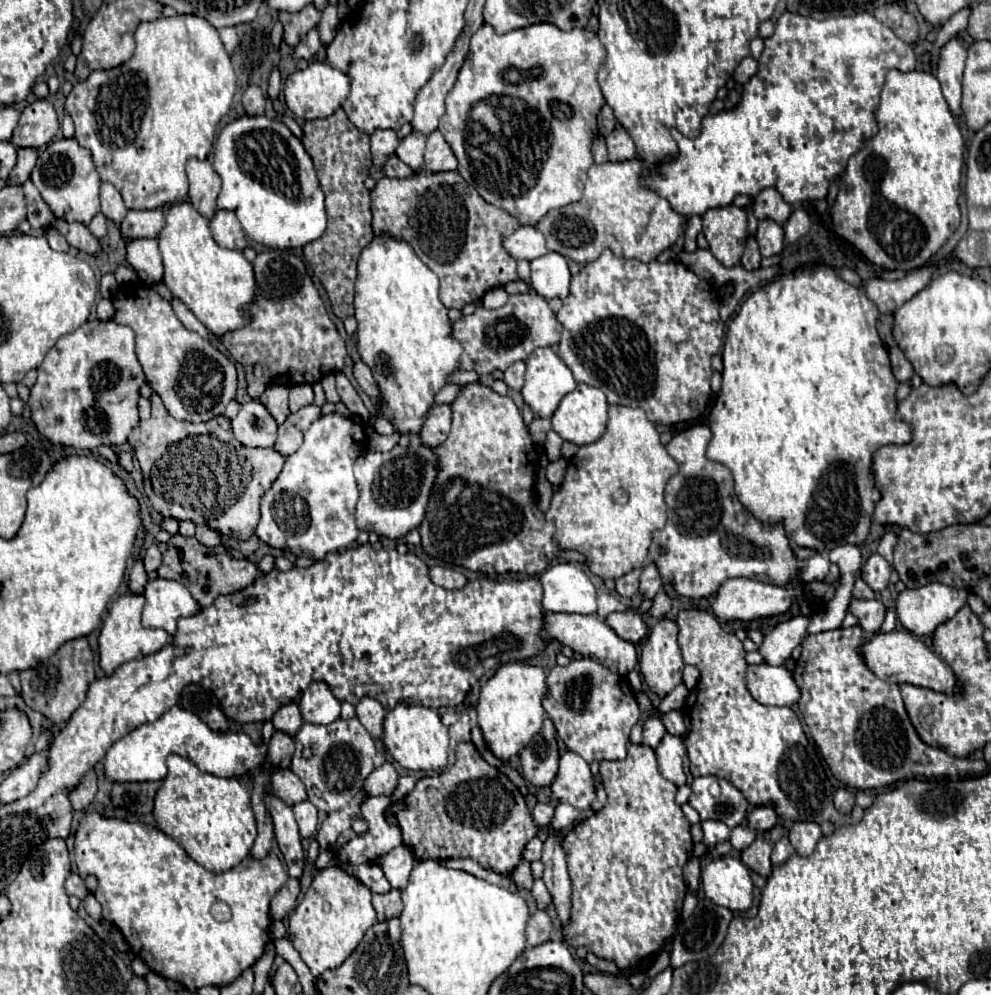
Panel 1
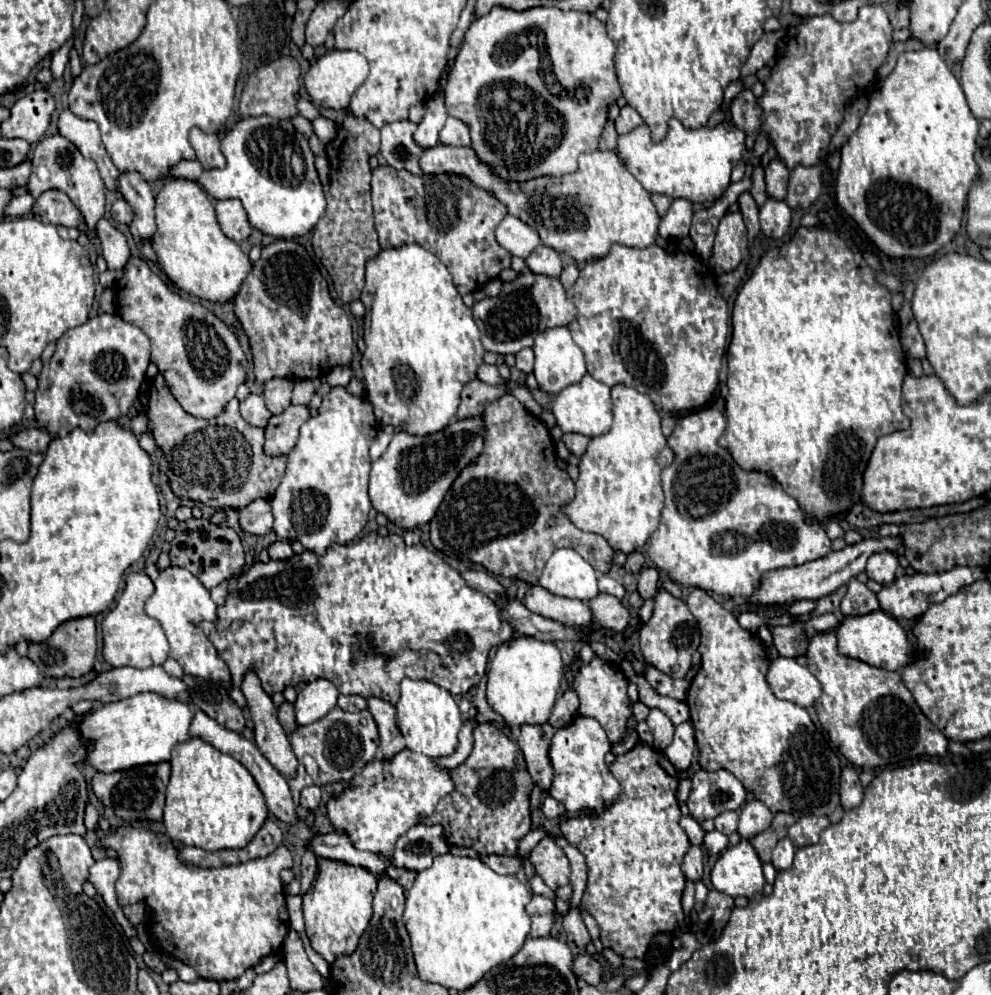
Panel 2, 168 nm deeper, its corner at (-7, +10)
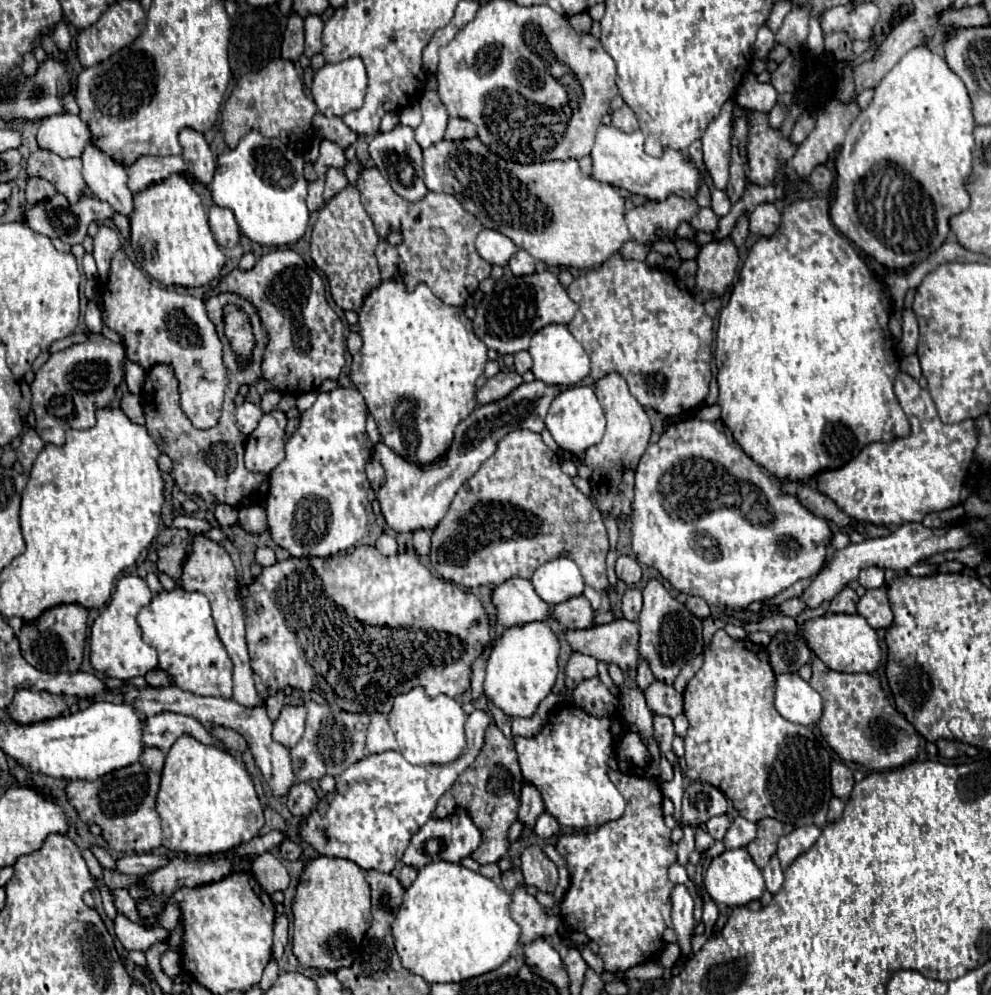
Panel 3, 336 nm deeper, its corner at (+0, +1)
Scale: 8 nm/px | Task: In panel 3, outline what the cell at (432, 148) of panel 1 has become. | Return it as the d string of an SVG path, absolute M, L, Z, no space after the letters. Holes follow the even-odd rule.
M464 119L448 121L448 129L444 135L446 141L462 141L462 139L472 139L472 137L476 137L476 129L470 121L464 121Z

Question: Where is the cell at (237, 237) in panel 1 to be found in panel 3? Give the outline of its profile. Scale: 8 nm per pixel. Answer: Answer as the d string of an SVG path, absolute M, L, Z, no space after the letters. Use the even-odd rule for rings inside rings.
M212 205L208 211L208 223L214 233L214 239L220 247L236 247L240 241L240 227L236 223L236 217L230 209L222 209Z

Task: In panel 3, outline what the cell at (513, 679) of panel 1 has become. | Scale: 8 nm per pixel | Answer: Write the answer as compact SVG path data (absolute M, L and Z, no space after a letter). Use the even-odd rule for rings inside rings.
M534 621L504 629L488 657L484 679L486 697L508 717L532 717L540 701L552 693L556 683L558 651L558 637L546 621Z

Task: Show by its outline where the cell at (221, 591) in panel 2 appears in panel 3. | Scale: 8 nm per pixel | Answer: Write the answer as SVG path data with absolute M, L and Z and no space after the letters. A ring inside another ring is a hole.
M196 535L196 549L192 549L192 557L188 557L188 565L184 565L184 577L180 579L180 587L188 591L204 593L212 605L212 617L218 629L218 637L224 643L228 657L234 665L232 699L244 707L260 707L262 699L256 693L256 685L252 677L250 657L248 657L246 639L244 639L244 611L236 595L236 571L234 571L230 555L216 541L210 541L204 535Z

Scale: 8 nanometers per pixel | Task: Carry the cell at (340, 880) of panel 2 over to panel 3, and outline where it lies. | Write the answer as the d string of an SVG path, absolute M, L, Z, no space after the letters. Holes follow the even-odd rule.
M316 857L302 871L292 905L294 955L304 967L336 971L354 961L354 953L370 925L370 887L364 871L348 859Z

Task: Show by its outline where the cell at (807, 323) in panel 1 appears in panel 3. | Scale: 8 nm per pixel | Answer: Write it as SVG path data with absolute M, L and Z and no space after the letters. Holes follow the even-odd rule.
M798 199L790 203L782 213L782 223L778 231L772 237L762 237L756 241L756 245L750 249L748 259L740 271L740 279L732 289L728 305L720 311L720 325L718 325L718 337L716 337L716 380L720 387L718 403L722 407L722 423L732 431L736 443L756 461L760 467L764 467L772 477L780 481L798 481L804 485L810 485L812 479L824 471L842 469L846 463L850 463L868 443L874 441L892 441L896 437L908 435L908 419L894 395L894 377L898 373L898 355L892 347L892 341L888 337L888 315L890 309L884 303L884 291L882 285L872 277L866 263L858 257L852 243L836 231L836 227L830 221L828 213L828 201L826 199Z

